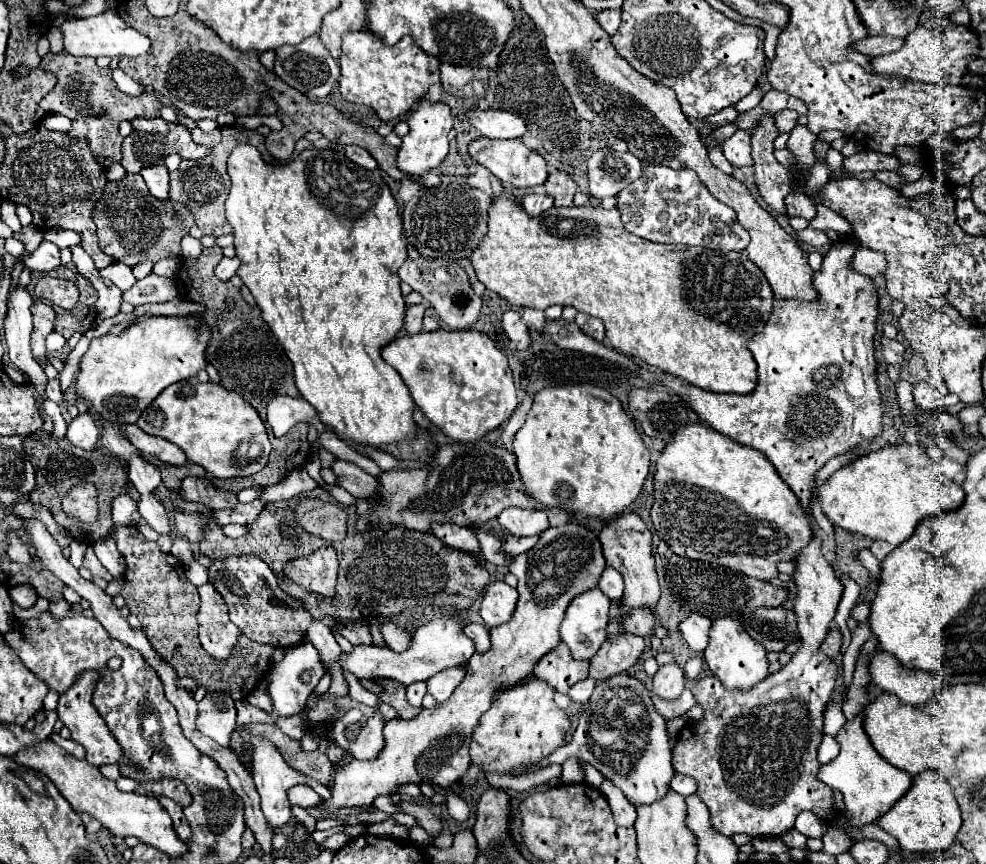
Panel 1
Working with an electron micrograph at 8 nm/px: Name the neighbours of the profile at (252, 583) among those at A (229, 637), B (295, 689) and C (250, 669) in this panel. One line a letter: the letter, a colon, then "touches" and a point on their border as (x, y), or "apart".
A: touches (225, 606)
B: touches (295, 644)
C: touches (256, 641)

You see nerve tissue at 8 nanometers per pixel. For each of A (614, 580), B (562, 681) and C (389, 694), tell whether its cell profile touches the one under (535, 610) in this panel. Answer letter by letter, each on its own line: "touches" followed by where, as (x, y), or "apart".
A: touches (600, 576)
B: touches (544, 654)
C: touches (410, 717)

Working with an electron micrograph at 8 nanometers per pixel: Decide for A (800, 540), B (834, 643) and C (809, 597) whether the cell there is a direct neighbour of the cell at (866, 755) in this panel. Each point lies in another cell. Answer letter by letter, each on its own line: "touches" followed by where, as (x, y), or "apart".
A: apart
B: apart
C: touches (820, 779)

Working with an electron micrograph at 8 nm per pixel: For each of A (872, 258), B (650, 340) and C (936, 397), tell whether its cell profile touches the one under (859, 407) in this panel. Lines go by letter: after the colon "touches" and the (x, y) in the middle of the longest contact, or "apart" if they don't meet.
A: touches (854, 270)
B: touches (752, 356)
C: apart

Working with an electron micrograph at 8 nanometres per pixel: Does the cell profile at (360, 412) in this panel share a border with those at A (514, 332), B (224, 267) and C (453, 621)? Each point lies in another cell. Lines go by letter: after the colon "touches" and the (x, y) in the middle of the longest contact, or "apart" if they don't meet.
A: apart
B: touches (239, 263)
C: apart

